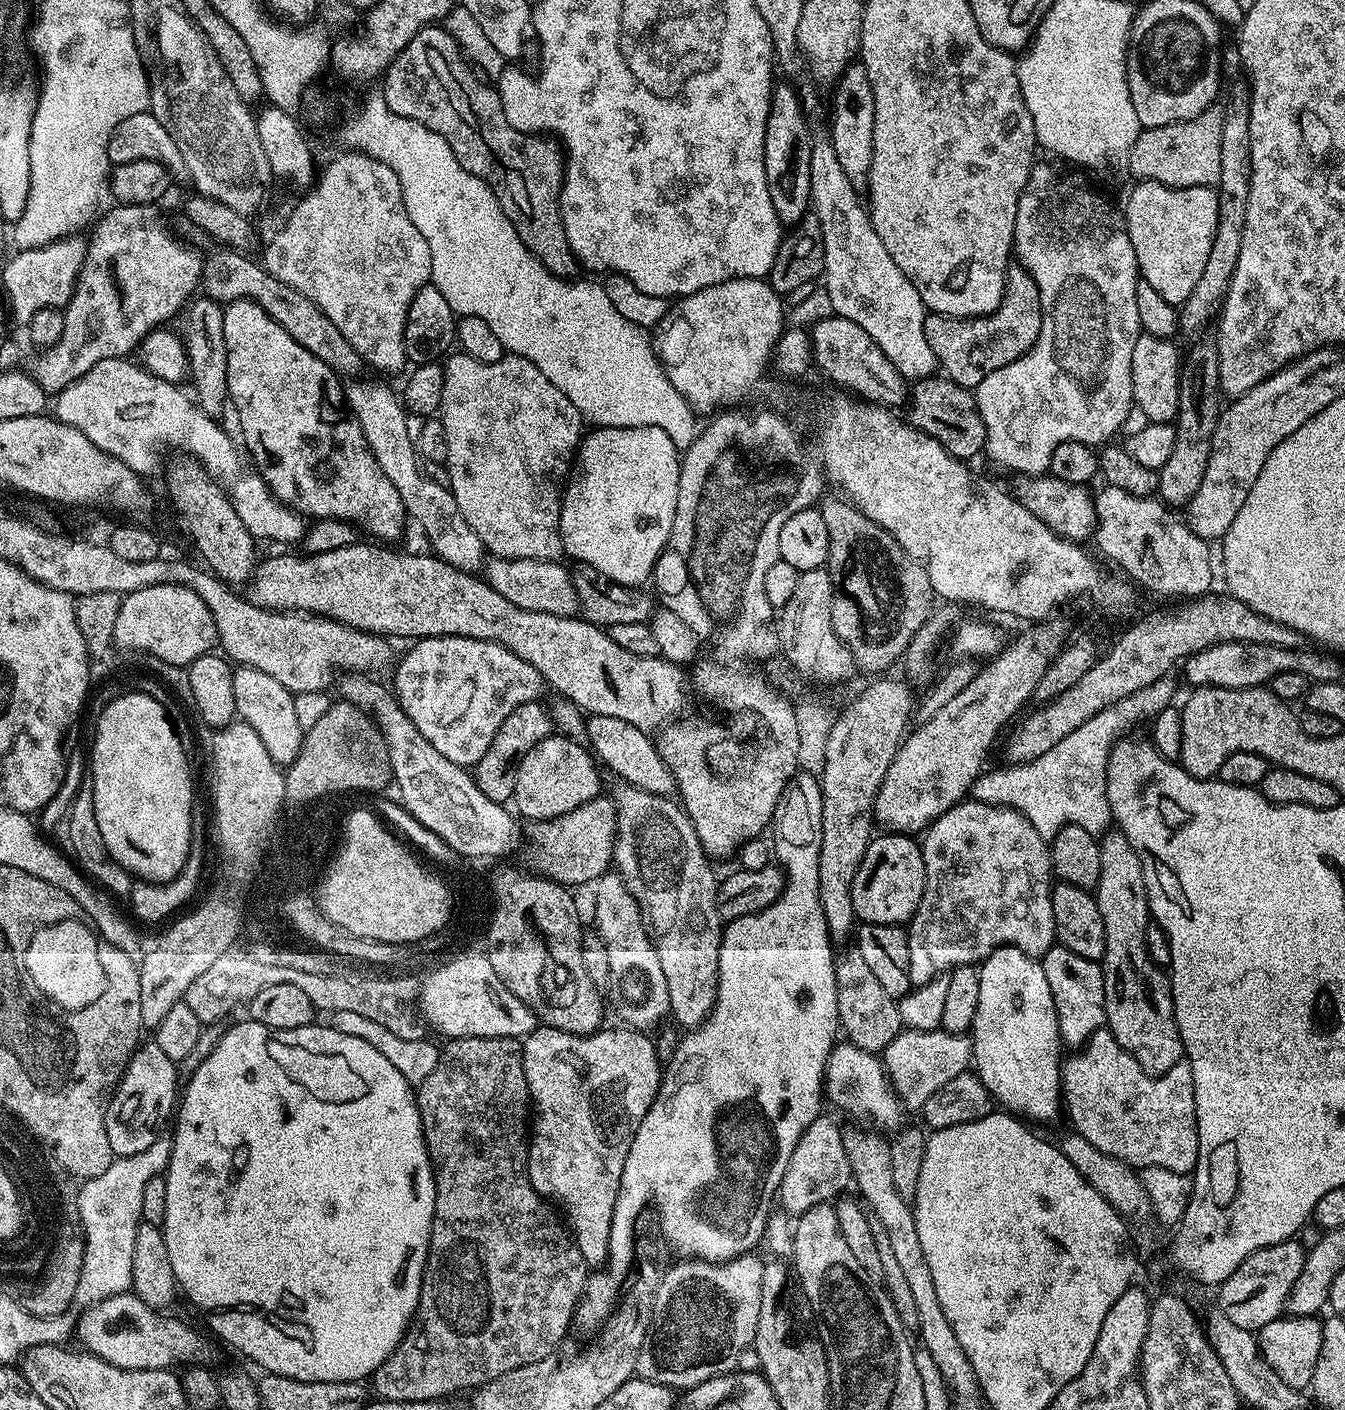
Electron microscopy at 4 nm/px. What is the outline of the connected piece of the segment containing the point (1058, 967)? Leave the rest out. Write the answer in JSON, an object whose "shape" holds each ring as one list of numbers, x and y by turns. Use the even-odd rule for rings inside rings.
{"shape":[[1053,946,1042,958,1046,970,1046,982,1050,982,1050,994,1054,994,1054,1010,1058,1014,1058,1030,1061,1041,1069,1044,1069,1049,1079,1049,1095,1034,1105,1027,1104,1003,1104,969,1090,958,1082,958,1082,954,1074,954,1074,950,1066,950]]}

